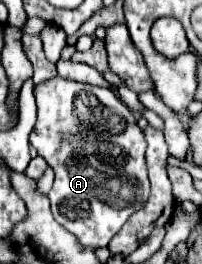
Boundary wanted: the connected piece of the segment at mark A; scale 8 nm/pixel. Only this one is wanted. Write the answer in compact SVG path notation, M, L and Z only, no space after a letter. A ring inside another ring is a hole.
M61 76L51 78L49 82L41 82L35 86L35 98L37 98L37 122L35 128L29 136L31 146L37 150L37 154L41 158L47 160L47 164L55 170L55 184L51 188L49 200L51 200L51 212L55 216L55 220L69 230L73 236L77 236L77 240L83 246L91 246L91 248L101 248L107 246L109 240L119 232L119 228L131 218L131 214L135 214L137 210L141 210L141 206L145 206L145 198L149 198L149 176L147 176L147 162L145 162L145 148L147 142L143 138L143 130L137 126L137 120L133 116L133 112L107 88L99 88L99 86L91 86L91 84L83 84L83 82L73 82Z

